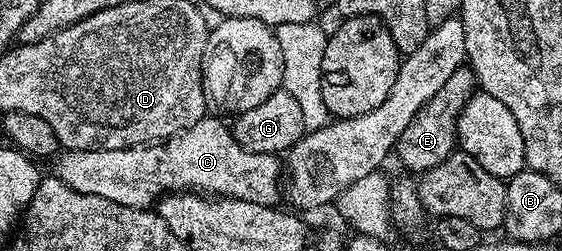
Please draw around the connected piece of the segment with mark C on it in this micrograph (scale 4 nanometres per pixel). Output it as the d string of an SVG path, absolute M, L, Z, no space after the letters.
M206 116L200 118L189 130L173 138L150 142L144 146L128 146L122 150L65 150L56 159L55 176L63 180L63 184L75 188L75 192L87 196L103 196L107 200L115 200L115 204L136 210L150 209L170 192L196 192L206 196L247 200L251 204L274 205L278 201L278 155L256 154L243 149L233 138L232 129L221 122L224 121L220 117Z

